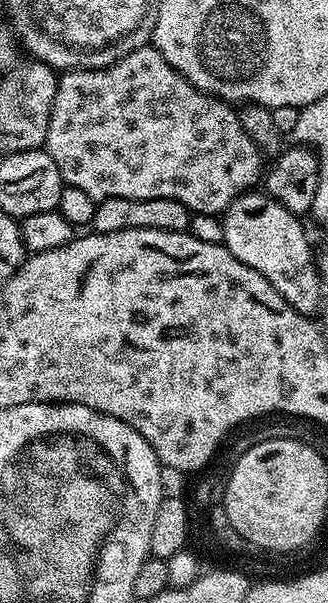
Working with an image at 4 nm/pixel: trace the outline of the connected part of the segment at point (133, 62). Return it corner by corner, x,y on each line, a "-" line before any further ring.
152,46
135,50
106,68
75,68
62,71
55,90
51,126
47,126
47,138
43,148
55,162
62,181
68,187
84,190
91,199
98,202
107,198
135,198
136,200
171,198
175,202
183,202
183,206
187,206
190,213
202,212
208,216
217,216
224,213
225,209
231,206
231,202
235,202
237,196
250,191
256,185
253,183
256,180
258,183
263,176
261,151
255,146
255,142
251,142
247,130
243,130
234,105
218,100
216,96
209,96
203,90
191,86
191,82
187,82
187,78
183,78
183,74
179,74
179,70
175,70
175,66
171,66
171,62
167,62
167,58
163,58
163,54
159,54
159,50

